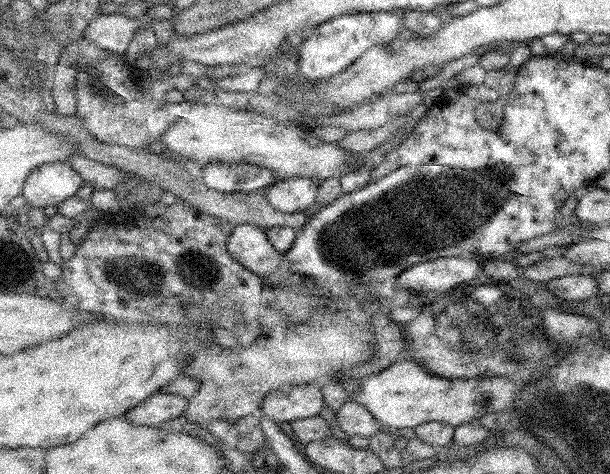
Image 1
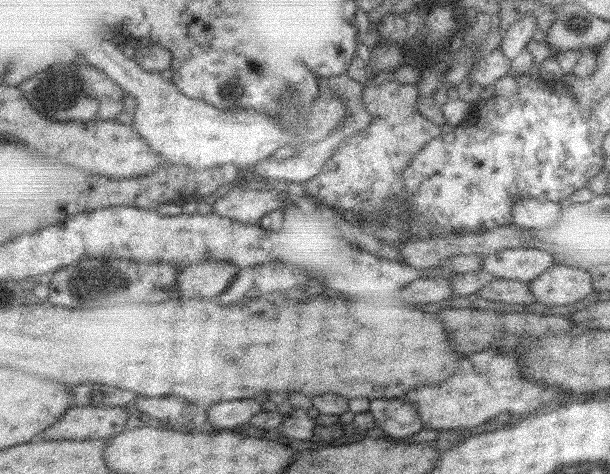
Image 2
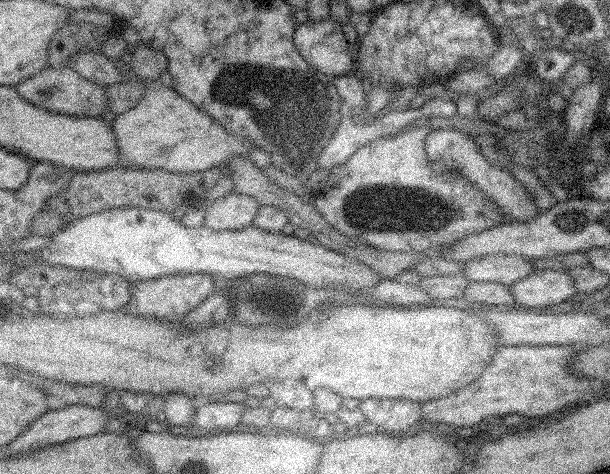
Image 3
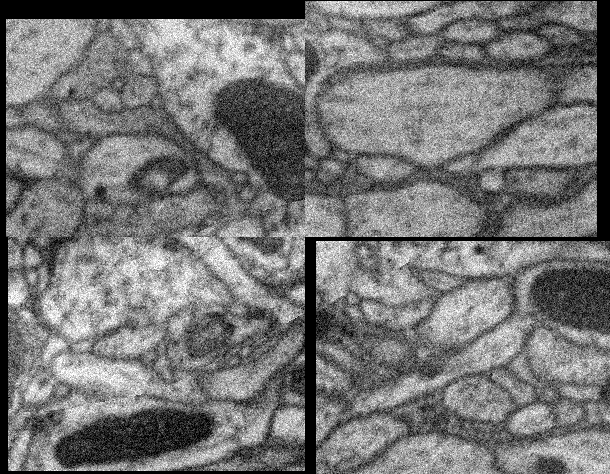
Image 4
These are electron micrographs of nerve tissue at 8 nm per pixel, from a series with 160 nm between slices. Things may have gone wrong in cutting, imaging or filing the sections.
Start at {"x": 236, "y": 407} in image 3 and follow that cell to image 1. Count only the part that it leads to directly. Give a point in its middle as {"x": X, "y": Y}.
{"x": 302, "y": 402}

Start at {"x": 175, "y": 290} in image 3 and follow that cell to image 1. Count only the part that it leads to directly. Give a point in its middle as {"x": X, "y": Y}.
{"x": 250, "y": 245}

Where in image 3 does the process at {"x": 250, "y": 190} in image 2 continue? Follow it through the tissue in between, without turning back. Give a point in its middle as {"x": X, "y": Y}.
{"x": 234, "y": 212}

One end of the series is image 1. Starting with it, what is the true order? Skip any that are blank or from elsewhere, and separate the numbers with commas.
1, 2, 3, 4

